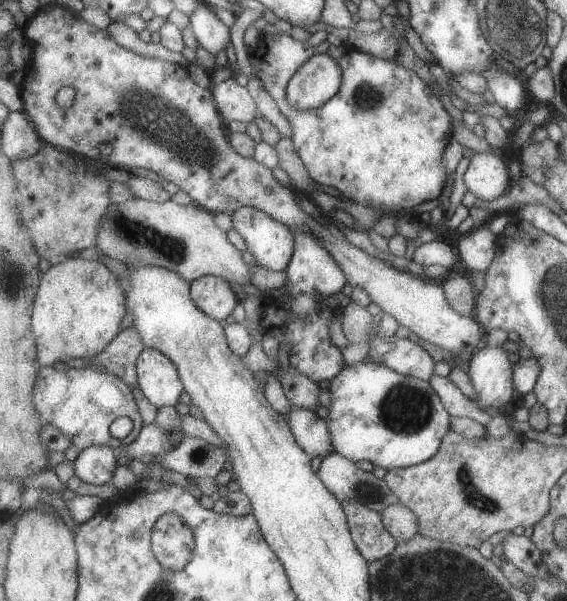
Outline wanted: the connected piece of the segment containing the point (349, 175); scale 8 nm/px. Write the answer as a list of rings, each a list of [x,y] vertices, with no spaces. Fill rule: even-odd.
[[[279,33],[273,37],[260,36],[258,46],[248,51],[250,63],[257,71],[264,88],[273,98],[277,109],[288,121],[292,132],[291,142],[295,153],[303,163],[311,180],[319,186],[336,189],[344,197],[355,204],[376,206],[381,211],[381,219],[375,221],[373,231],[388,239],[396,235],[395,217],[393,213],[411,211],[413,207],[425,201],[431,201],[442,193],[445,183],[445,169],[441,165],[443,149],[447,147],[451,137],[451,117],[441,105],[438,97],[431,93],[431,88],[413,71],[394,63],[355,51],[351,47],[334,47],[327,42],[315,47],[299,43],[288,34]],[[327,54],[341,69],[341,83],[335,93],[321,108],[296,109],[288,103],[287,86],[289,79],[315,55]]]

